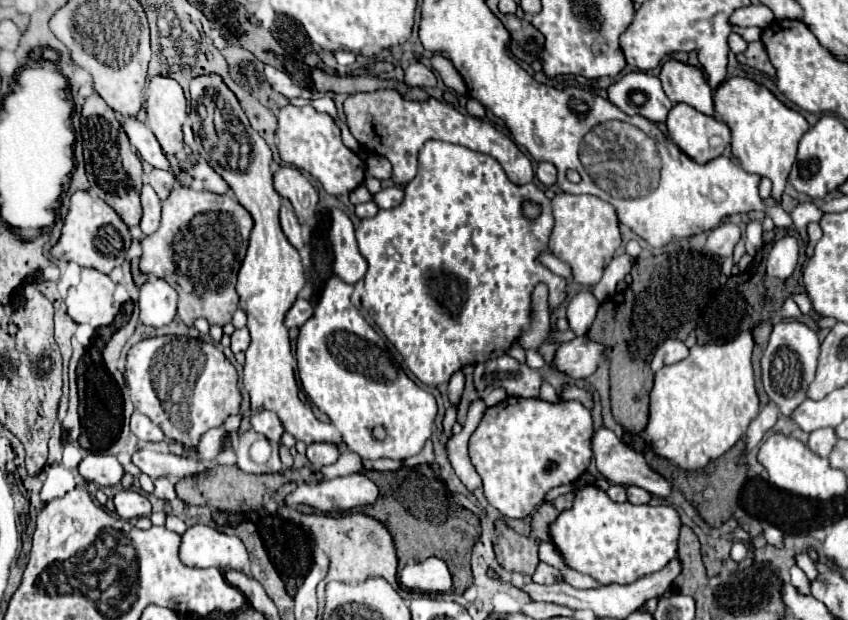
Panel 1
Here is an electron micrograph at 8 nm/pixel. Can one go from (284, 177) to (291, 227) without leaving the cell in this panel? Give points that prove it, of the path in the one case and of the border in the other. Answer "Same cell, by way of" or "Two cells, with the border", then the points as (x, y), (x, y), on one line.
Two cells, with the border (285, 202), (288, 202), (290, 205), (292, 205), (295, 214), (299, 219), (299, 222), (304, 227)

